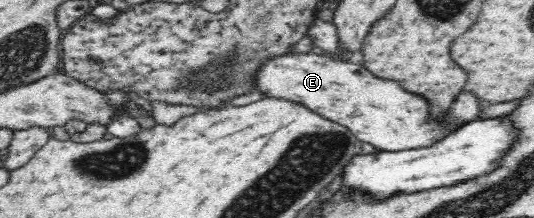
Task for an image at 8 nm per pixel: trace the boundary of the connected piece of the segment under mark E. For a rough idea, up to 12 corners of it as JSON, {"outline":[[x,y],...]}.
{"outline":[[269,59],[259,89],[381,151],[431,147],[481,117],[431,103],[353,61]]}

